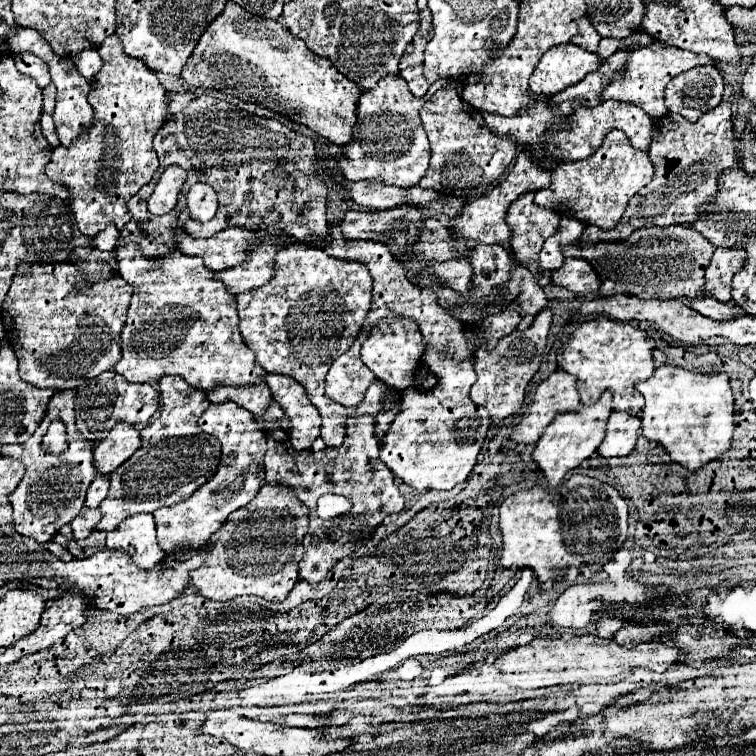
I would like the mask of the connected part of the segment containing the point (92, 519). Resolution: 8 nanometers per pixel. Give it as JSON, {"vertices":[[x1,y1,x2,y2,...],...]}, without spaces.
{"vertices":[[84,508,72,522,72,534,74,534,74,540,82,540,82,538,88,538,94,530,96,530,96,524,100,522,100,510,90,510,90,508]]}

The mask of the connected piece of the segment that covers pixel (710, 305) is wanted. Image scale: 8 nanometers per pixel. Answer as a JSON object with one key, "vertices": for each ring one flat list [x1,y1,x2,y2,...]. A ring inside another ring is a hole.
{"vertices":[[682,298,680,300,682,304,690,306,692,310,708,316,708,318,714,318,714,320,728,320,728,318,738,318,742,316,742,308,738,306,728,306,728,304,720,304,718,300,714,302,712,298]]}

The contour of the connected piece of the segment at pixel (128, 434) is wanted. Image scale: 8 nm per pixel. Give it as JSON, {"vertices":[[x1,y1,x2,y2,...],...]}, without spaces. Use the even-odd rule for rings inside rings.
{"vertices":[[118,424,106,440,94,448,94,466,102,476,110,476,118,466,122,466,140,448,140,436,136,428,128,424]]}

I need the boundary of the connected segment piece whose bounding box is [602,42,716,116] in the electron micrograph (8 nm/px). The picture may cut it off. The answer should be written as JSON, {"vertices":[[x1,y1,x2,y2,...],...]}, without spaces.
{"vertices":[[652,42,650,46,646,46,646,48,638,48,638,50,632,50,630,52,630,60,628,60,628,68,624,70,624,74,618,74,608,86,606,86,606,92,602,92,602,100,620,100,620,102,630,102,630,104,636,104,636,106,640,106,646,114,650,114,650,116,664,116,668,110,666,110,666,106,664,106,664,88,666,88,666,84,674,78,674,76,678,76,678,74,682,74,682,72,686,72,686,70,690,70,690,68,694,68,694,66,702,66,702,64,714,64,716,66,716,60,714,58,710,58,710,56,706,56,706,54,694,54,694,52,688,52,688,50,678,50,678,48,674,48,674,46,666,46,666,44,662,44,662,42]]}

